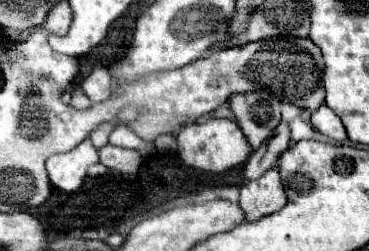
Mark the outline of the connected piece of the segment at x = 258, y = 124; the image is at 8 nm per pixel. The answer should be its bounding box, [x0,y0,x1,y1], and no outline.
[229,92,281,150]

